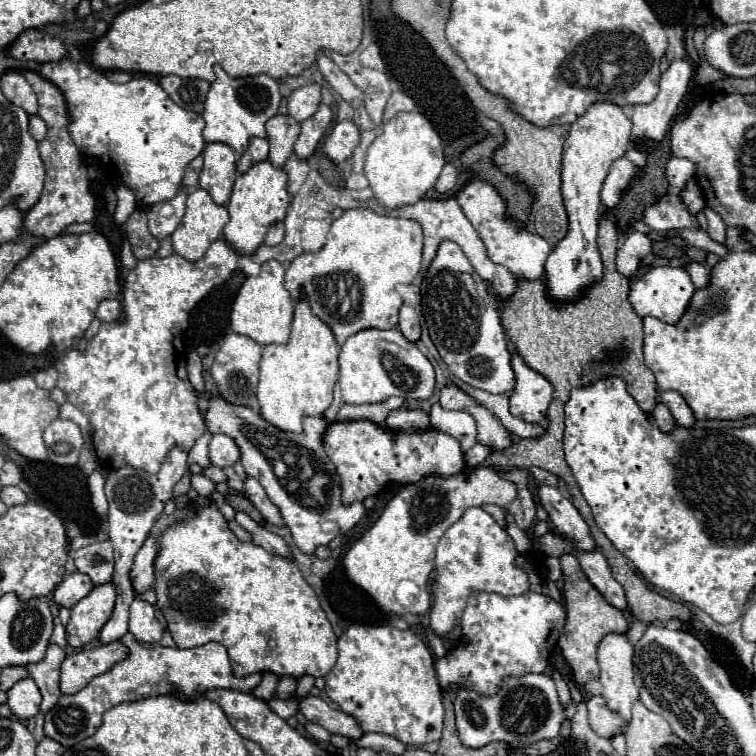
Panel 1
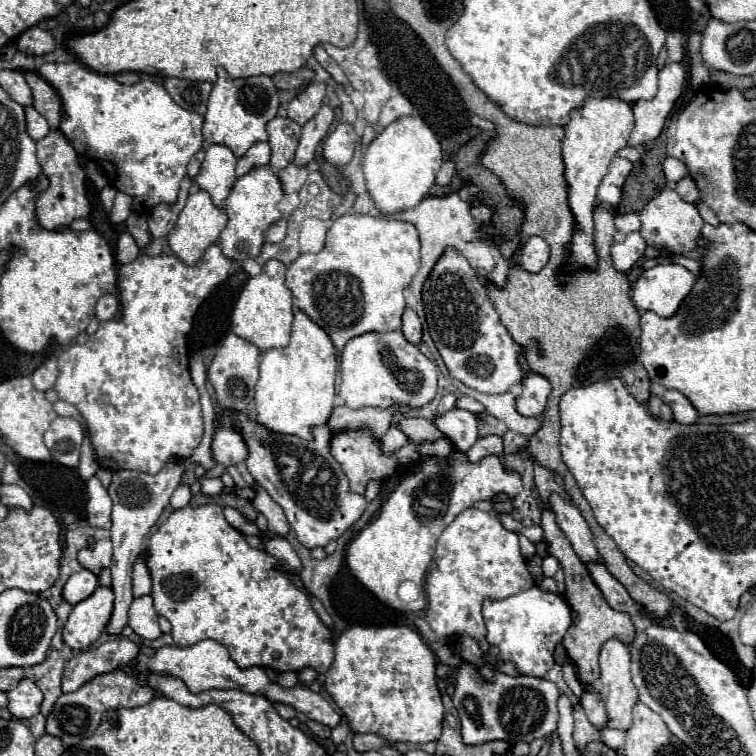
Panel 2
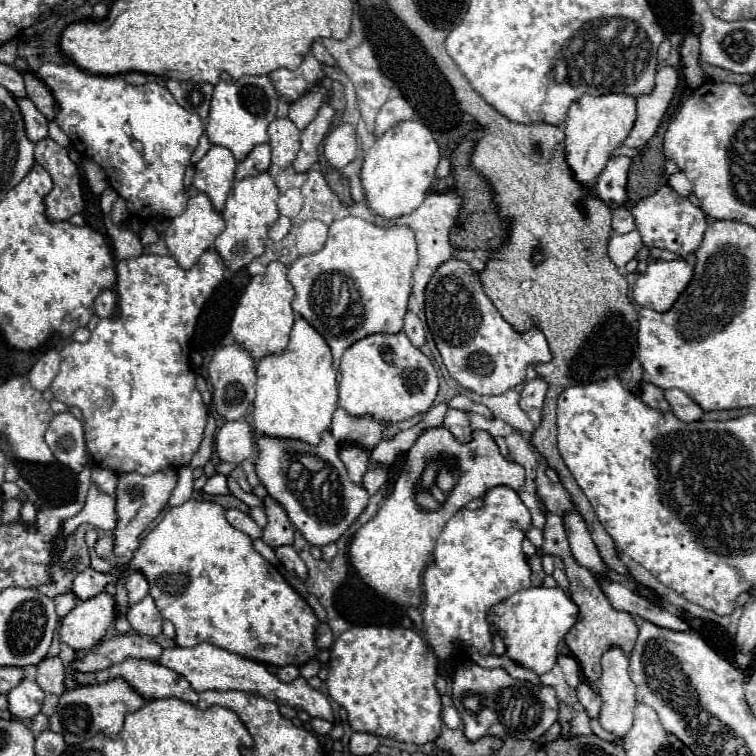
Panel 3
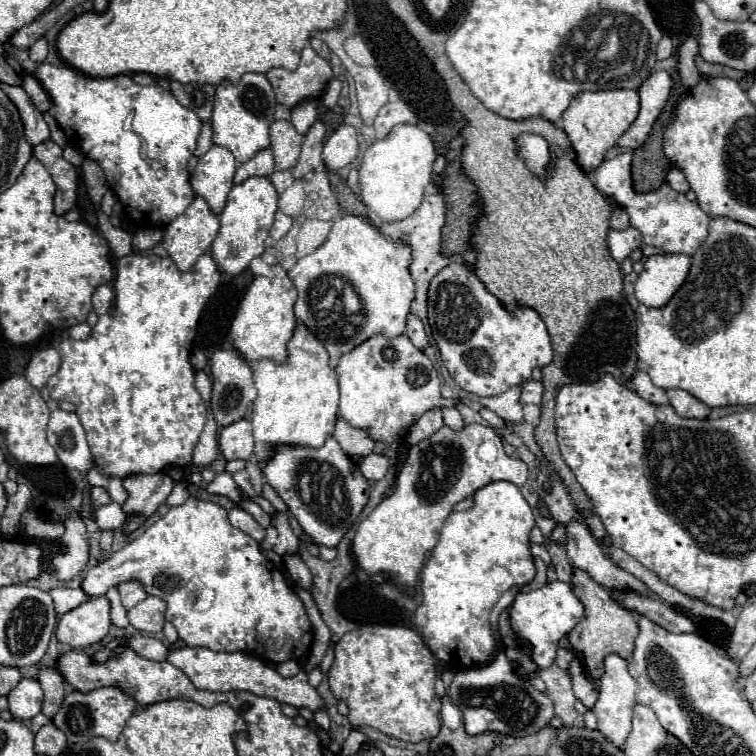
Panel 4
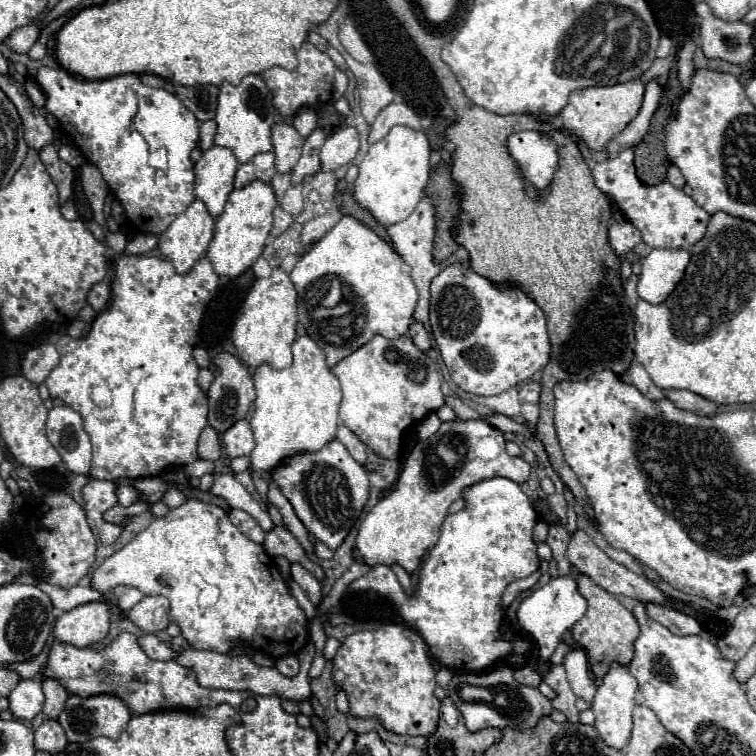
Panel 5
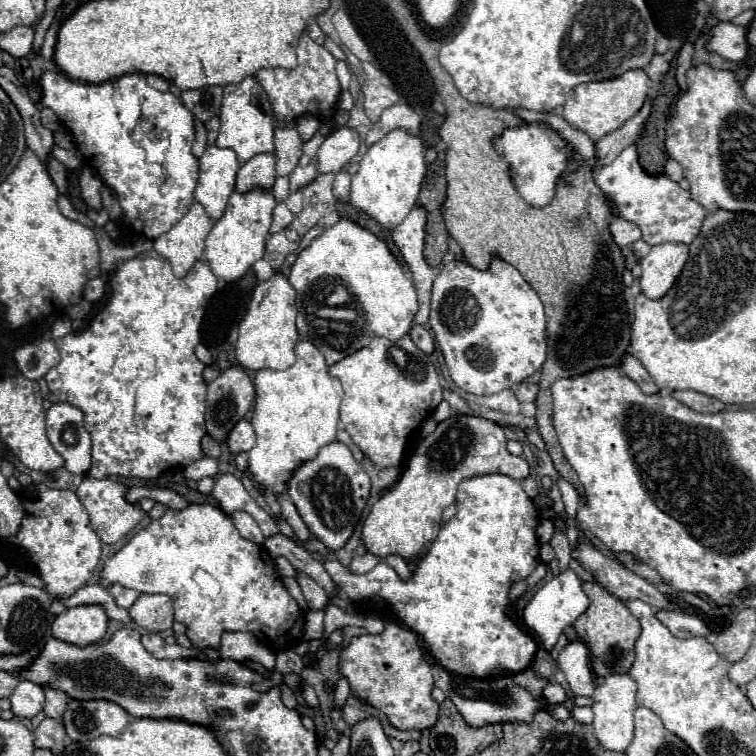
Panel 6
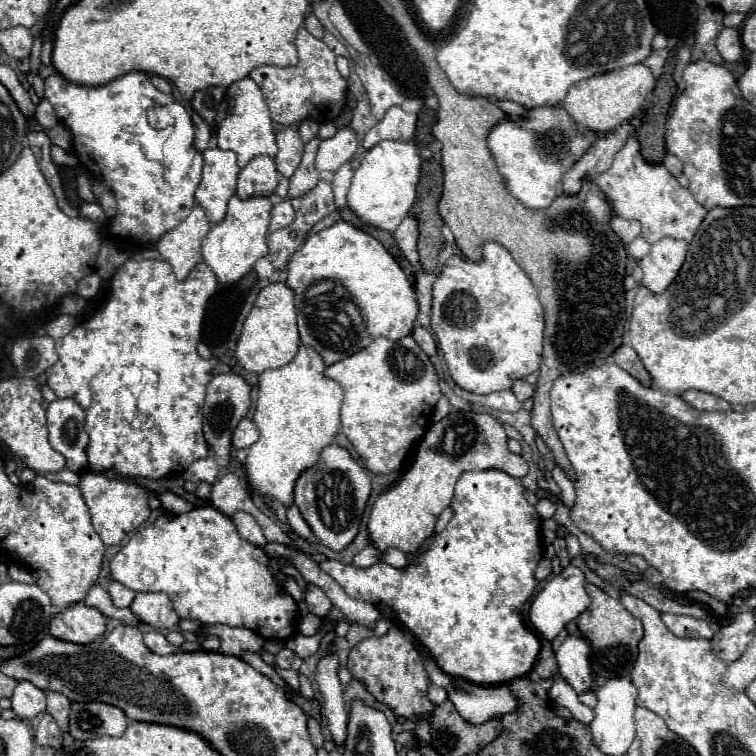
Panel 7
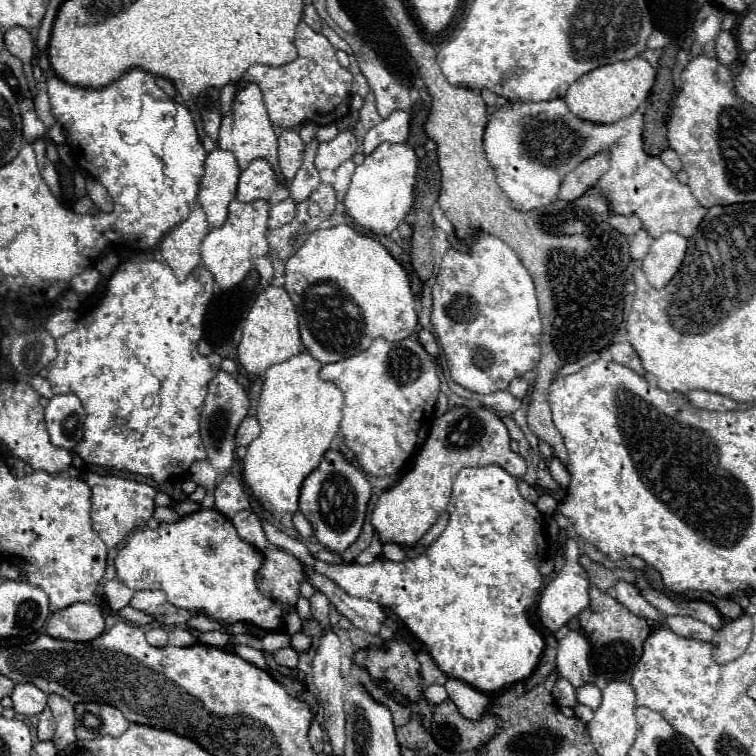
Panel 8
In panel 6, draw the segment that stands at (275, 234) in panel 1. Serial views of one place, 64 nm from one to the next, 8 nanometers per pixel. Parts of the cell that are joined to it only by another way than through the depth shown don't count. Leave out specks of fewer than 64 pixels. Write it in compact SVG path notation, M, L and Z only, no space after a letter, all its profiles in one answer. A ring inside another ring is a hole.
M278 202L278 204L276 204L276 208L274 208L274 220L272 220L270 234L284 230L292 220L294 220L294 214L288 210L288 206L286 206L284 202Z

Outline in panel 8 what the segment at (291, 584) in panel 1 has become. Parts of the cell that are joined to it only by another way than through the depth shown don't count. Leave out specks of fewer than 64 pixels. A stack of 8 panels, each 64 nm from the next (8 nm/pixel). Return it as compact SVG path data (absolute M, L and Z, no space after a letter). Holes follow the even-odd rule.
M198 510L174 524L160 522L158 530L146 528L134 532L116 556L116 572L118 580L130 590L164 590L168 602L178 608L200 610L208 618L226 620L230 624L252 622L264 630L280 630L280 604L268 600L268 596L260 596L256 588L256 568L260 568L260 560L260 552L240 540L234 524L224 514L216 510Z

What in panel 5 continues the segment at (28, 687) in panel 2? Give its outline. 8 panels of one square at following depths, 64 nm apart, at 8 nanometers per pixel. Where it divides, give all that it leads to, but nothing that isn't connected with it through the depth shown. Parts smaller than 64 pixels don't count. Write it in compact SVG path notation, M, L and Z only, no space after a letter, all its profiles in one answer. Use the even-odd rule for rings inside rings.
M20 680L8 696L10 712L18 720L32 720L44 708L44 694L40 680Z

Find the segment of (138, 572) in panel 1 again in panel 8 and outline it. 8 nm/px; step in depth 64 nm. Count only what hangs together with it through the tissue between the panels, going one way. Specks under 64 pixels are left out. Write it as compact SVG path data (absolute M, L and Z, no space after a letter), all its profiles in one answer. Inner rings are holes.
M110 580L100 588L100 594L102 594L102 600L108 602L108 606L116 612L116 610L130 604L134 592L126 584L122 584L120 580Z

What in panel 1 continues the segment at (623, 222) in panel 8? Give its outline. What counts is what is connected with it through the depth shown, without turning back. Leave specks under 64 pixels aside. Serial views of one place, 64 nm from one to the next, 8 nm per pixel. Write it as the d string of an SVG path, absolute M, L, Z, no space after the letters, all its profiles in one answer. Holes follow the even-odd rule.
M630 232L626 242L616 252L616 270L624 276L632 276L638 270L640 260L646 254L650 254L650 250L652 250L652 242L648 240L646 234Z

